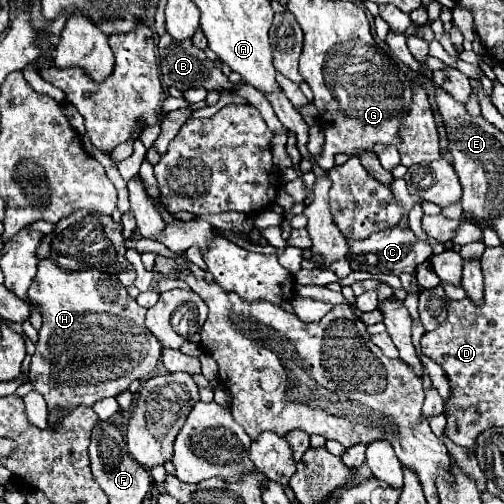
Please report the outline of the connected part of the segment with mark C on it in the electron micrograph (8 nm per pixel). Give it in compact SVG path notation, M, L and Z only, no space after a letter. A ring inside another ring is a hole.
M398 225L378 231L362 241L348 241L348 247L350 247L348 261L352 271L366 271L372 275L412 273L416 265L420 265L424 259L432 255L432 247L426 241L418 241L410 229L400 229Z

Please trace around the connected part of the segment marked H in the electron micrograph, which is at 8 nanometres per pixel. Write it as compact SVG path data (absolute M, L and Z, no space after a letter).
M42 259L38 261L38 273L28 289L28 299L30 303L38 303L42 313L42 327L38 331L28 379L34 391L48 403L48 425L52 429L58 429L62 413L68 413L78 405L94 405L98 399L114 397L126 391L134 379L146 379L154 371L162 345L144 325L146 309L128 295L116 275L100 269L62 271L54 261Z

